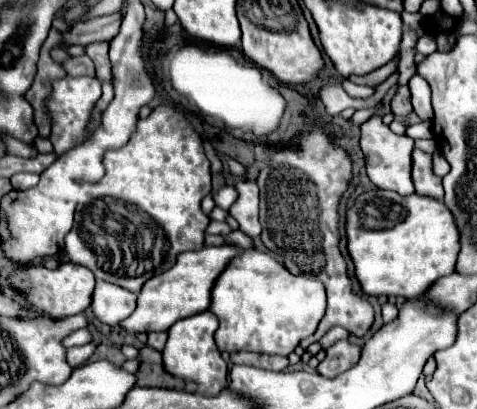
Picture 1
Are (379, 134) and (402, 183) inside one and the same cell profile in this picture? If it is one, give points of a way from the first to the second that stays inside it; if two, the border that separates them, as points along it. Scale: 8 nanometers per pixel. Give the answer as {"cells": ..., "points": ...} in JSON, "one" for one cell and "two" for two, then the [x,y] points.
{"cells":"one","points":[[385,151],[395,168]]}

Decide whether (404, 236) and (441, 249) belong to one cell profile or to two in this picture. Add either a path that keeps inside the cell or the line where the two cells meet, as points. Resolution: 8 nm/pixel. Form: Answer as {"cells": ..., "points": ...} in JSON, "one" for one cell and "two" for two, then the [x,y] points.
{"cells":"one","points":[[422,243]]}

